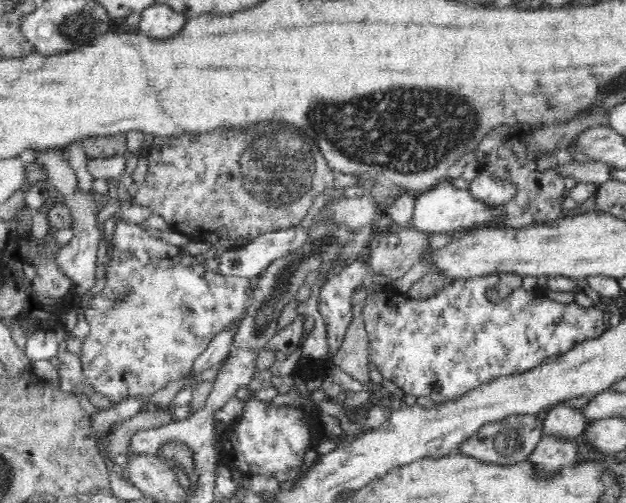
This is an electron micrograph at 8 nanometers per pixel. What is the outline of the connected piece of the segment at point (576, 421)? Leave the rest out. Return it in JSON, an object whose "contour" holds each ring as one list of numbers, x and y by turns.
{"contour":[[560,402,548,410,544,419,542,437,552,434,562,438,577,438,578,435,583,434,587,423,586,416,580,408]]}

